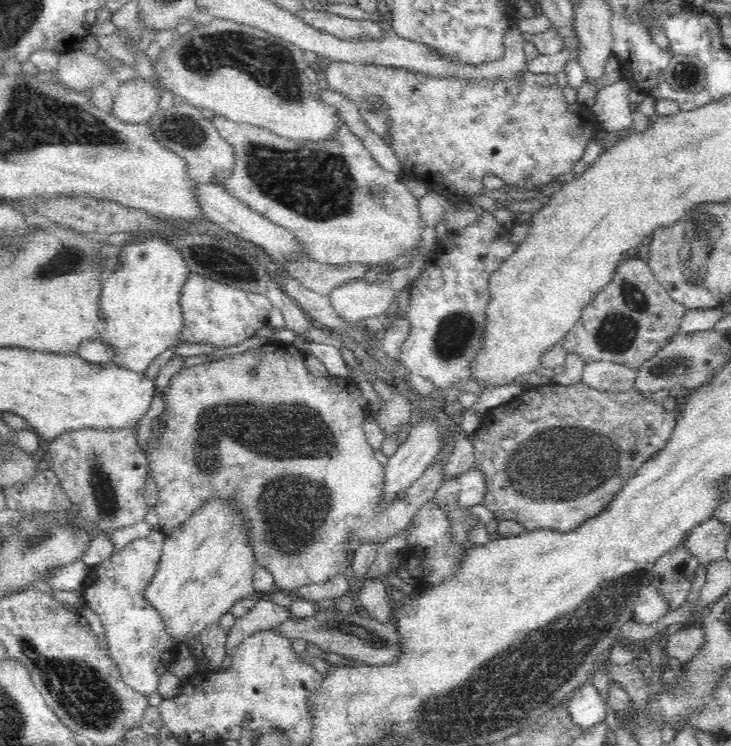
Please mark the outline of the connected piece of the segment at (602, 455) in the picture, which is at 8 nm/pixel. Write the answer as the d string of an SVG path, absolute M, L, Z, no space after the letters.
M581 381L571 386L550 382L524 391L516 399L488 411L474 434L475 468L484 475L488 488L483 505L500 521L519 522L524 531L575 529L587 518L599 515L639 467L666 446L676 418L677 414L666 412L662 403L642 397L636 389L620 393L600 391Z

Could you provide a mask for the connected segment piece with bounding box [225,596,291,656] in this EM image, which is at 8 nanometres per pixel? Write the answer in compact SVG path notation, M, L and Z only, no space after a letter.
M258 596L254 608L244 618L235 620L235 624L227 636L226 654L232 656L244 638L257 631L276 629L278 624L282 624L290 616L288 608L274 603L268 597Z

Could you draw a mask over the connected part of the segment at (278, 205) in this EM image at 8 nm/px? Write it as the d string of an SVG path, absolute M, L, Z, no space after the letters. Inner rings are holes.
M215 114L212 123L218 133L222 135L225 141L234 150L235 162L232 172L226 180L224 180L225 189L235 196L240 202L243 202L248 208L262 214L264 218L271 220L274 224L282 226L296 235L296 239L302 243L302 252L305 252L311 260L319 263L332 265L346 265L351 262L362 262L369 266L381 266L384 262L395 260L396 257L410 253L421 240L420 234L426 228L426 223L422 220L419 211L419 199L417 199L404 184L403 180L398 178L393 172L384 170L368 153L363 142L353 133L345 120L338 116L338 128L334 132L334 136L330 140L326 140L324 144L308 144L308 142L290 142L286 138L282 138L272 131L268 131L260 126L252 126L242 122L234 122L228 120L219 114Z

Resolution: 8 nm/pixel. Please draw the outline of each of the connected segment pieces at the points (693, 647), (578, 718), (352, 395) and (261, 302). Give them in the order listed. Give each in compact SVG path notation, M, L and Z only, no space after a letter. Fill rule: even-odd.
M700 624L678 630L674 635L665 635L665 651L669 657L680 659L683 673L689 660L702 648L705 640L704 629Z
M591 681L573 691L565 702L575 726L586 730L605 719L606 705Z
M268 342L218 362L184 359L188 364L173 376L164 397L165 410L160 420L164 425L163 435L156 440L152 434L146 452L148 471L158 488L155 510L160 531L165 536L172 534L209 499L220 497L230 501L245 520L247 542L254 551L257 565L273 574L280 591L294 592L300 586L328 582L344 574L350 563L346 558L350 536L361 543L386 544L389 538L408 527L414 513L434 498L445 482L442 474L446 459L438 457L408 488L403 501L392 500L385 509L380 509L378 506L385 494L384 469L374 457L375 451L363 430L369 415L368 401L358 384L348 377L312 376L305 366L305 352L290 343ZM252 370L256 376L250 374Z
M190 273L180 294L184 328L180 330L179 339L190 343L208 343L217 349L237 346L268 324L268 312L272 307L271 300L263 294L240 290L202 274Z

